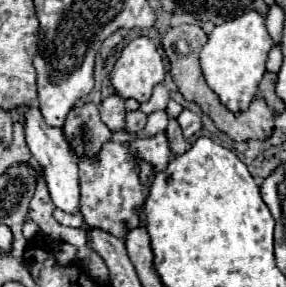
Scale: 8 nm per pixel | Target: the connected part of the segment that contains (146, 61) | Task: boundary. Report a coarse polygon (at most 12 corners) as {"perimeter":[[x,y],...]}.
{"perimeter":[[131,40],[111,70],[121,98],[149,100],[163,82],[157,46]]}

